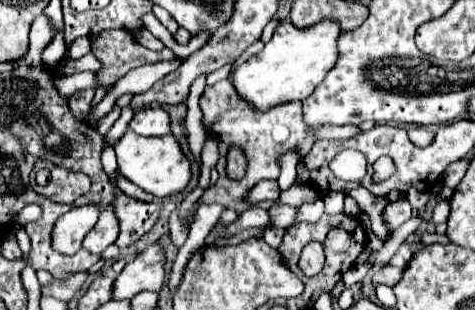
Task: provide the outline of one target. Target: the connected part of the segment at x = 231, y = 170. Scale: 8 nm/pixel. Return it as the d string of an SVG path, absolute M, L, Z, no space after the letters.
M237 146L229 148L227 174L229 174L229 178L241 178L245 174L245 156L243 156L243 152Z

